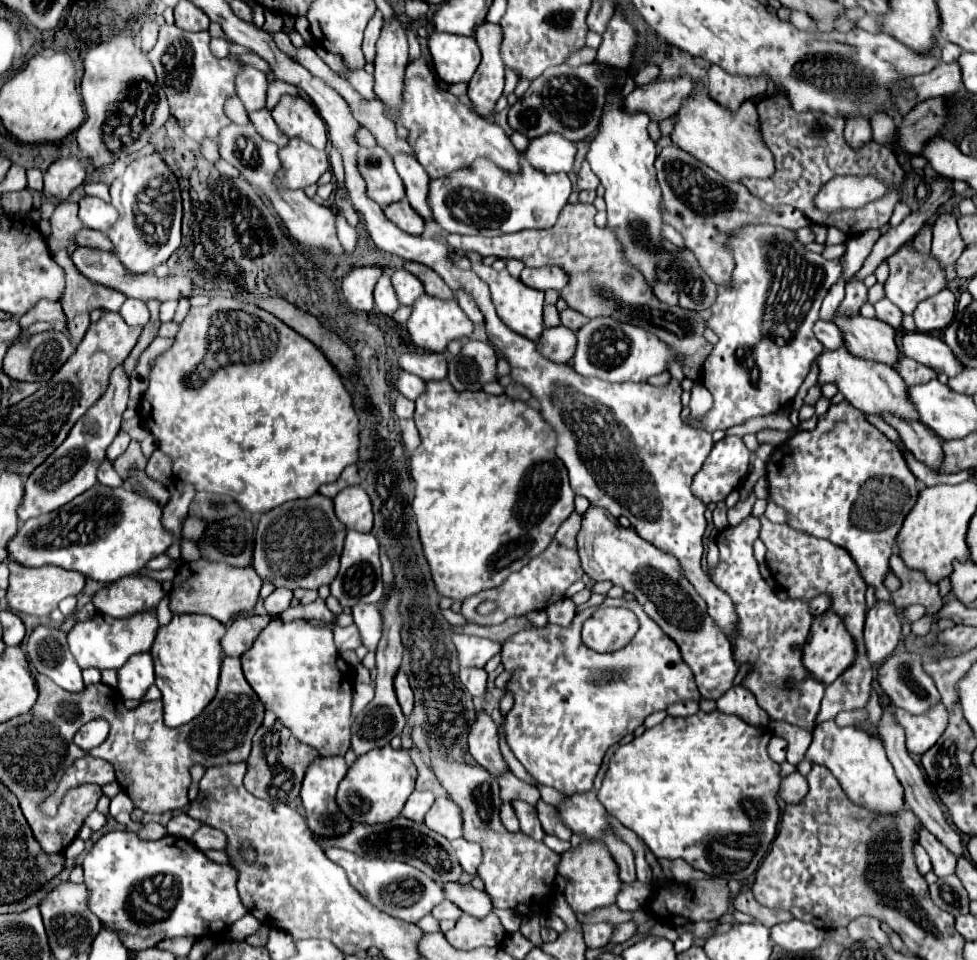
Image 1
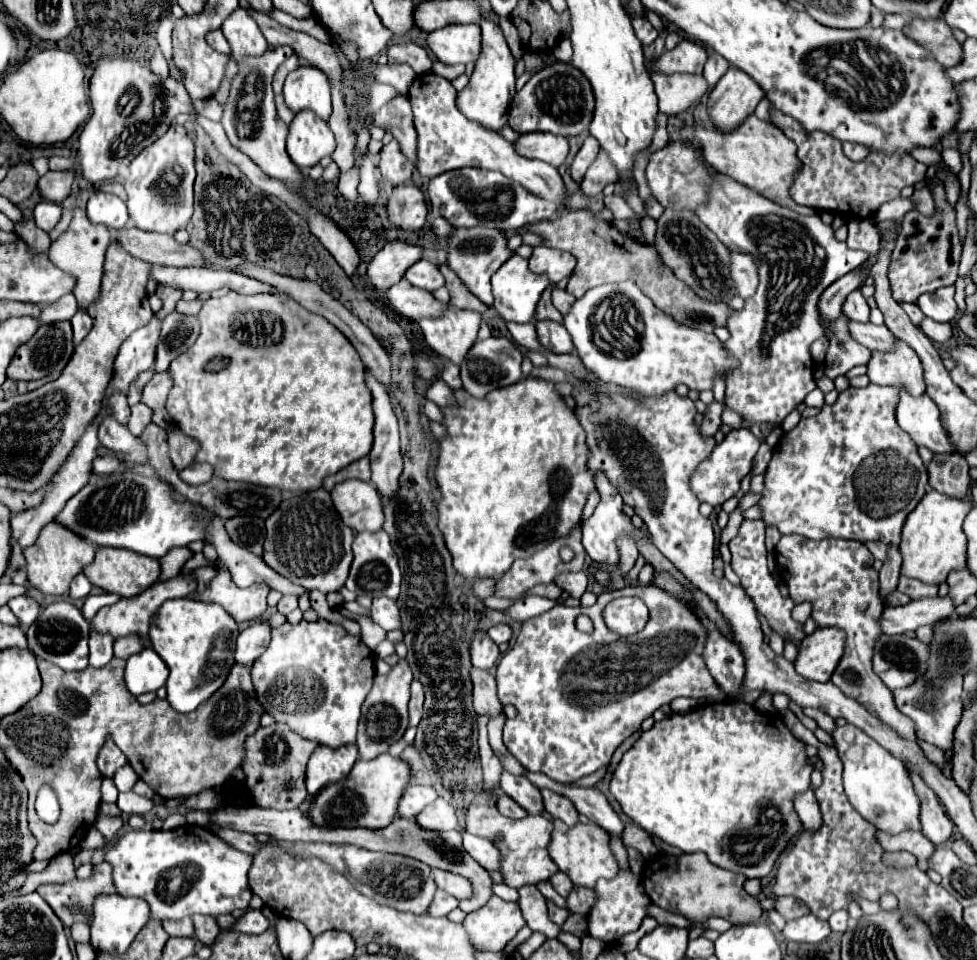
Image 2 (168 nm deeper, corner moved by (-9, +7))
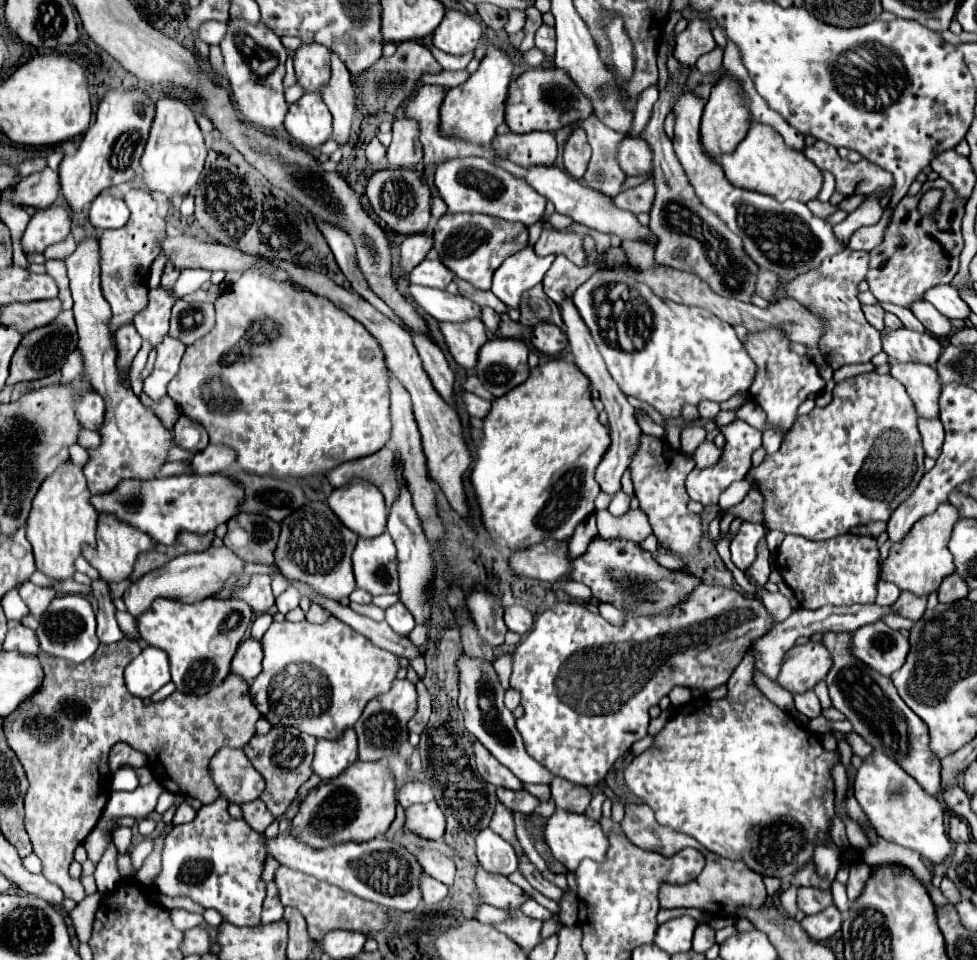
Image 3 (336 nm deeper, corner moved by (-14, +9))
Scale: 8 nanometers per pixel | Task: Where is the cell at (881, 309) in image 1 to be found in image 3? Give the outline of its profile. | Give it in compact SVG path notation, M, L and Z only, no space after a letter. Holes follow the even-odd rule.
M917 301L911 307L911 313L925 325L925 329L935 335L935 337L947 337L951 333L951 325L949 319L943 317L931 303L927 301Z

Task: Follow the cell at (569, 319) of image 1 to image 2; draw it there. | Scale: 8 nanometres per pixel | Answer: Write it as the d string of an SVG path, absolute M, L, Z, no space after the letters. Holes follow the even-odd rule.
M552 285L552 303L554 303L554 307L556 307L562 315L566 315L566 313L570 311L570 307L572 307L574 301L576 301L574 295L570 295L568 291L558 289L556 285Z

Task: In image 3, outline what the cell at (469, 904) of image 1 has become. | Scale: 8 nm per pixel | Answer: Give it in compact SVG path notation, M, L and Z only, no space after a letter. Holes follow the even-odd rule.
M419 849L417 851L417 859L423 865L423 869L425 869L427 875L431 875L433 879L445 883L447 887L453 885L455 875L457 875L457 869L455 869L455 865L453 865L451 859L443 857L441 853L435 853L431 849L425 849L425 851Z

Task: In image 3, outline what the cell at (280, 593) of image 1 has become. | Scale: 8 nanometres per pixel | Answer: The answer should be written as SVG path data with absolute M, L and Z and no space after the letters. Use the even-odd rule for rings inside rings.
M287 589L285 593L281 593L277 599L275 599L275 605L277 605L277 609L279 609L279 613L289 613L291 609L295 609L295 607L299 607L299 593L295 593L295 589Z

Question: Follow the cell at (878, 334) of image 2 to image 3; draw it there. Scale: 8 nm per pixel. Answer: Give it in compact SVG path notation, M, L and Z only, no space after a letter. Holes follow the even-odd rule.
M883 329L881 331L883 351L895 361L923 361L935 365L943 353L941 343L929 333L917 333L911 329Z

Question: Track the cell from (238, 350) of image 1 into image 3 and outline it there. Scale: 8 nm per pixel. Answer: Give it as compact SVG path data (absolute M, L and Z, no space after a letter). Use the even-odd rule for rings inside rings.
M259 269L245 271L241 279L235 281L215 301L215 313L217 313L215 327L203 339L187 347L181 359L181 369L177 377L171 381L171 385L167 387L167 393L179 405L183 415L187 415L189 419L197 421L199 425L207 429L211 445L225 445L237 453L237 465L241 471L257 473L257 475L271 475L277 479L325 477L337 465L371 455L389 441L391 419L389 419L389 389L387 389L387 369L385 369L383 351L379 343L375 341L375 337L363 325L353 321L353 317L343 313L339 307L335 307L327 299L301 291L297 285L281 285L269 279Z

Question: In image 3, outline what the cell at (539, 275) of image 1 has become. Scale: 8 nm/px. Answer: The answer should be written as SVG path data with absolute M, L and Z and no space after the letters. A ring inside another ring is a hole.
M543 231L539 241L535 243L535 253L539 257L545 255L565 255L575 265L585 265L585 251L579 235L567 235L561 231Z

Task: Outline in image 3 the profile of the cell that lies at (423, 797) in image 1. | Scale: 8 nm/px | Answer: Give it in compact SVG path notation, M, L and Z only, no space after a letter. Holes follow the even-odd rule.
M411 781L411 783L405 783L399 791L397 791L397 801L401 803L403 809L415 805L415 803L427 803L435 799L435 793L433 793L433 787L429 783L423 783L423 781Z

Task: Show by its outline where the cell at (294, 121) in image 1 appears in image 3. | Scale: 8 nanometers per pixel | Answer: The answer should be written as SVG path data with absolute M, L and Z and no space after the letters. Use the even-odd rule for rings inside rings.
M319 43L301 45L293 61L297 85L301 85L305 93L321 95L321 89L329 83L329 49Z

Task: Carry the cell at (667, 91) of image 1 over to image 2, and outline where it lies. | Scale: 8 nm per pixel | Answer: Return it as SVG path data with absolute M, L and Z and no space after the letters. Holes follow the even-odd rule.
M682 39L674 49L664 51L654 63L654 69L662 73L702 73L708 51L696 41Z

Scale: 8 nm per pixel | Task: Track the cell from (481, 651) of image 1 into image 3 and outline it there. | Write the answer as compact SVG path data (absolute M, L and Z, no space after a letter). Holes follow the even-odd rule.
M507 607L505 609L505 625L509 631L525 635L533 627L533 615L525 607Z

